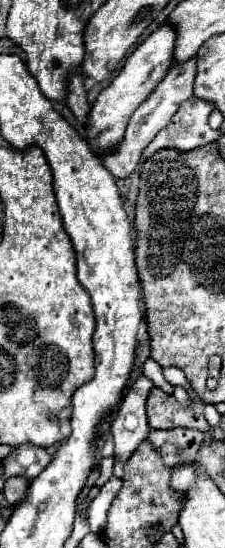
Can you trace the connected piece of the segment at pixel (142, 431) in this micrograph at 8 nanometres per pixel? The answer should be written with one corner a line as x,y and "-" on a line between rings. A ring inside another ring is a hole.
139,377
125,393
123,405
119,405
115,419
111,423
111,433
115,439
115,467
113,475
123,475
123,465
135,453
139,443
147,439
151,427
147,425
145,415
145,399
151,391
153,383
147,377

